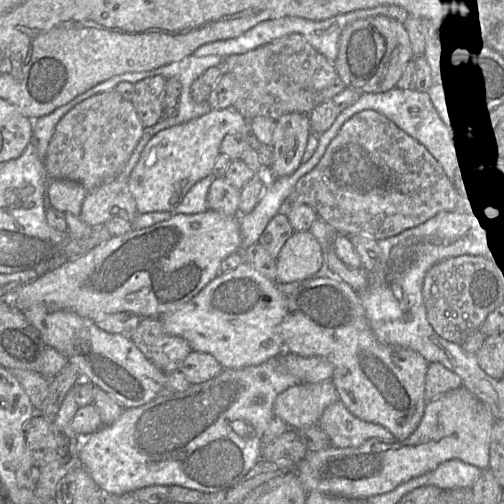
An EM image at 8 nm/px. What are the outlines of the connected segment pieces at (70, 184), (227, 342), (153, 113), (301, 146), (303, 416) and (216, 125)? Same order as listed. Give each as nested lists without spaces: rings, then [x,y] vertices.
[[[50,179],[47,185],[50,207],[77,217],[88,193],[89,190],[83,185],[66,179]]]
[[[243,261],[236,269],[225,274],[218,275],[189,302],[185,303],[183,306],[176,309],[175,311],[161,317],[163,329],[165,333],[169,335],[179,336],[185,339],[190,345],[192,351],[211,354],[223,368],[240,369],[248,366],[259,365],[273,357],[286,352],[282,336],[279,333],[279,326],[287,313],[287,296],[282,294],[277,289],[276,283],[277,282],[269,280],[256,269],[254,269],[247,261]]]
[[[156,75],[134,84],[134,95],[131,101],[144,128],[154,126],[164,115],[166,81],[163,76]]]
[[[292,112],[282,115],[276,121],[271,146],[272,164],[268,168],[271,178],[288,176],[298,169],[310,133],[308,115]]]
[[[331,380],[299,383],[277,396],[273,413],[290,429],[299,430],[317,425],[324,410],[336,400],[338,395]]]
[[[234,108],[211,110],[186,123],[156,133],[146,144],[128,179],[138,214],[173,212],[191,187],[212,174],[220,145],[228,134],[251,134],[250,121]]]

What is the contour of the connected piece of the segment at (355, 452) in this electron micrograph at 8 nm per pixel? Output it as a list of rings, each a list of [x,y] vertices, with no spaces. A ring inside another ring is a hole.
[[[460,387],[427,403],[419,425],[407,439],[391,443],[367,440],[356,448],[329,445],[308,453],[295,471],[307,493],[367,499],[392,491],[400,484],[452,460],[487,470],[494,423],[490,410],[471,392]]]

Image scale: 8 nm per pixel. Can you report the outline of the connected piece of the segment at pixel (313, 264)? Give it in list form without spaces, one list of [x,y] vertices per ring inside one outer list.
[[[310,231],[295,232],[276,258],[277,282],[303,282],[314,278],[322,264],[321,246]]]

